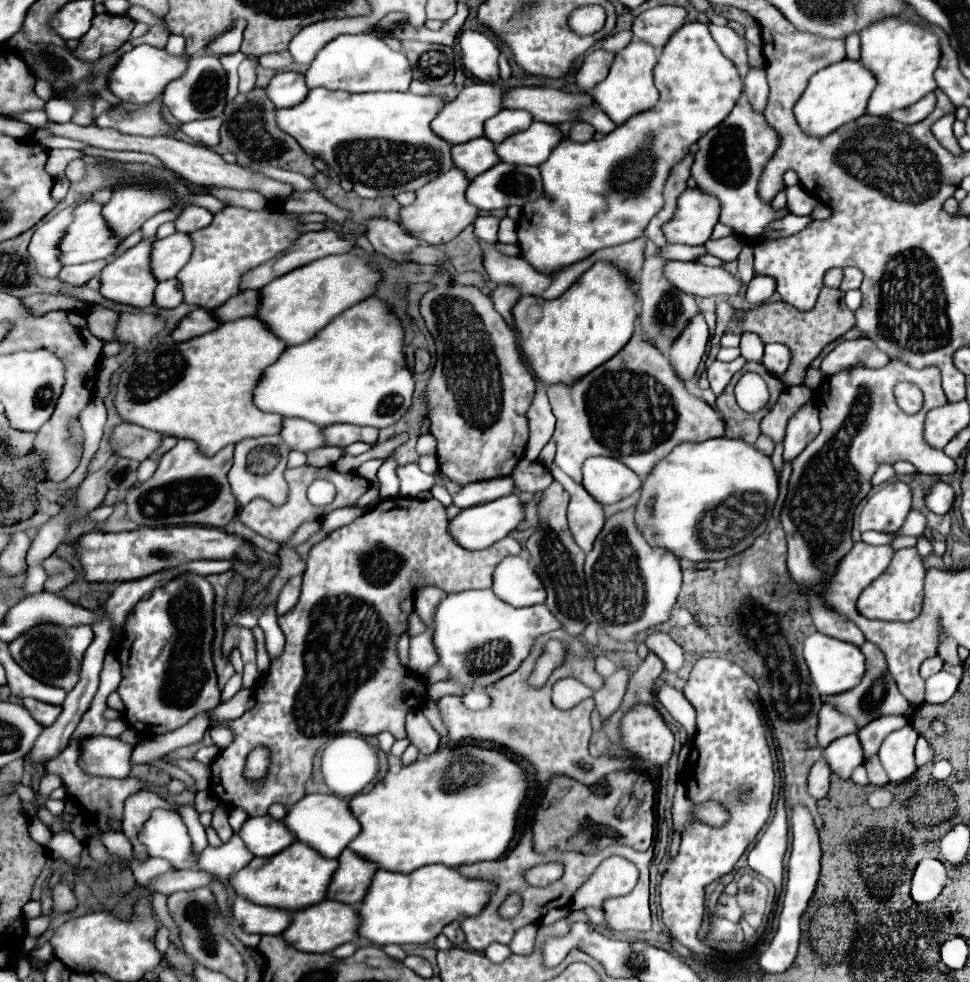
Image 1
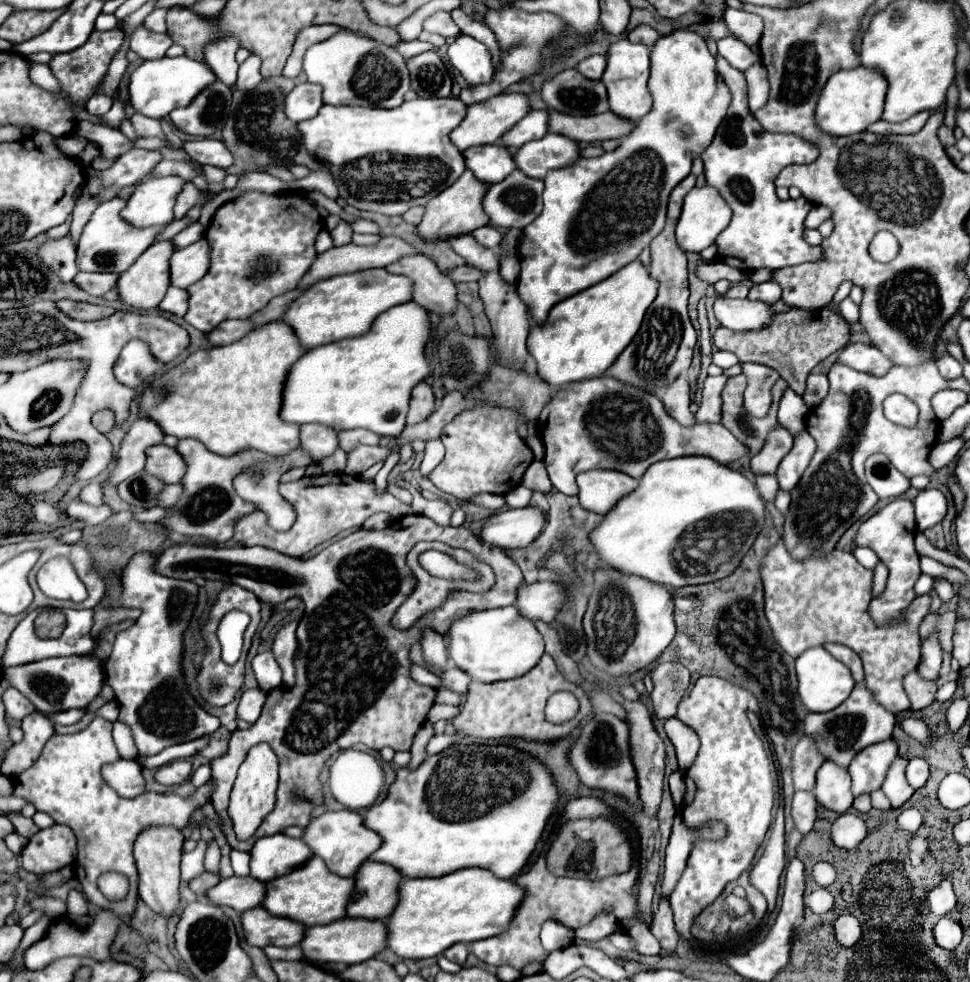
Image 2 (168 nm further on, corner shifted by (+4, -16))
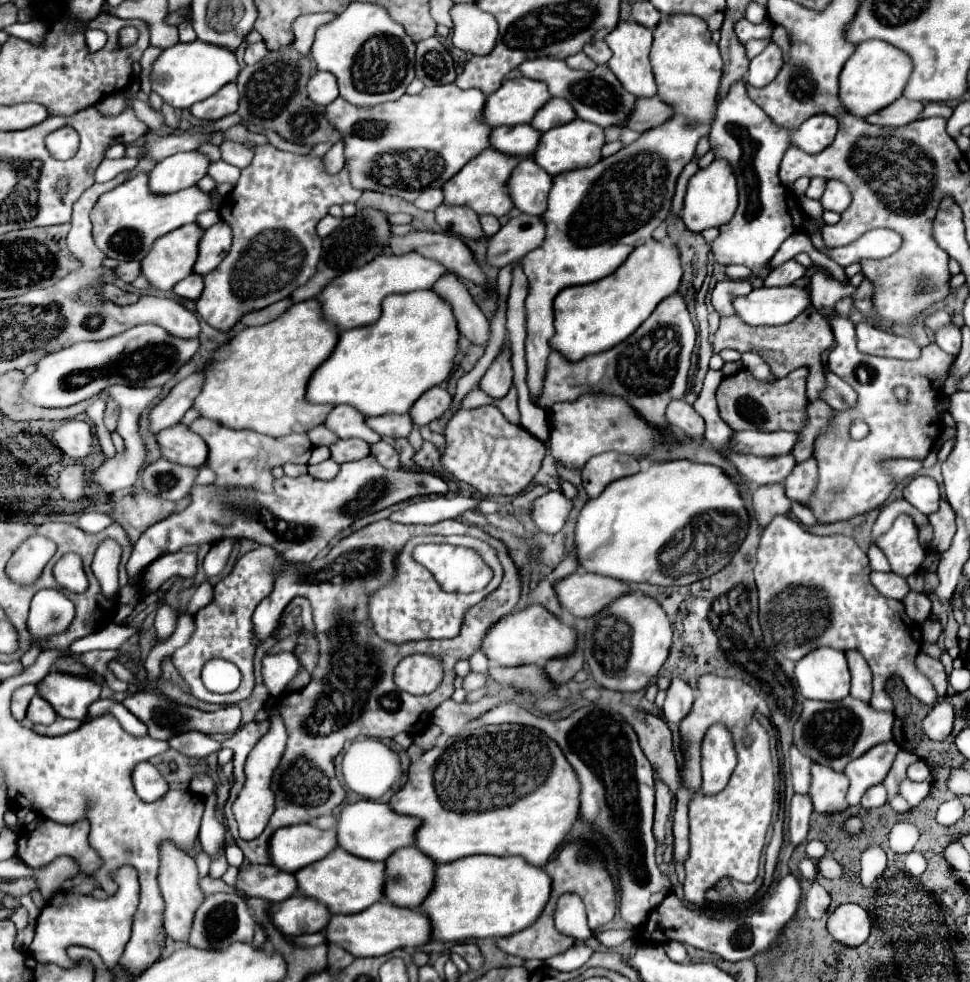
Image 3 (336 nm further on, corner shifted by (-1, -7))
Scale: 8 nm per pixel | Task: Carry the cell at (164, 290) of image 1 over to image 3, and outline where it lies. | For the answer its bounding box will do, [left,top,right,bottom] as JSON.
[174,273,204,299]

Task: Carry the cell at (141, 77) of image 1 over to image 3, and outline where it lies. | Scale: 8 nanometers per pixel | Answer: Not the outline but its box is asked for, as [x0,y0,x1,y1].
[150,39,240,109]

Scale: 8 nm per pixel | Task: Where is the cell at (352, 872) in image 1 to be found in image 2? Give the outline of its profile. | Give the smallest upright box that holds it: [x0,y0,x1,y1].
[347,860,401,920]

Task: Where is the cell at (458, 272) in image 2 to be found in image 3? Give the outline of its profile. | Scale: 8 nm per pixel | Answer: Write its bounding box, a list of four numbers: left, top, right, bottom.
[488,215,546,267]

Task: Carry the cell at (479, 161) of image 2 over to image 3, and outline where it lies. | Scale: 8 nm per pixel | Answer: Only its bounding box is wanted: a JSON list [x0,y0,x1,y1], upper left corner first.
[490,123,542,155]

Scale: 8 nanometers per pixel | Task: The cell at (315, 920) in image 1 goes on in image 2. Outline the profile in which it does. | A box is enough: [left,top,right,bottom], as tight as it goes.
[301,918,385,964]

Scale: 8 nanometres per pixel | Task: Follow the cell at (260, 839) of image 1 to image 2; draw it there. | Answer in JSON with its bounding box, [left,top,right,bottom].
[251,834,313,880]

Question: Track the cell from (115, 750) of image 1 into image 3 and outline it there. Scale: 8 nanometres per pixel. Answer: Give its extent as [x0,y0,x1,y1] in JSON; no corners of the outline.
[132,763,168,801]

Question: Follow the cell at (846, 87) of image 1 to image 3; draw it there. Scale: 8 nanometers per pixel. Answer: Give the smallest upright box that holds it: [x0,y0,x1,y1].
[840,39,912,117]

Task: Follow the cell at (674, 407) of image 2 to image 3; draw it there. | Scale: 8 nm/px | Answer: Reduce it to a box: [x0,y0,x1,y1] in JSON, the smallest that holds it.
[666,399,704,437]

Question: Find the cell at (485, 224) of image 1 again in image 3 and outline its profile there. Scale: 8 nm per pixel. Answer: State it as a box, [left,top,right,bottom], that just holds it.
[480,215,500,237]

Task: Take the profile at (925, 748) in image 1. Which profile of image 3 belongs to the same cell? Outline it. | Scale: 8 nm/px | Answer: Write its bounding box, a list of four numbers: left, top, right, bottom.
[908,761,930,781]

